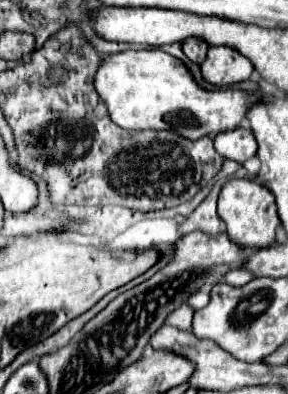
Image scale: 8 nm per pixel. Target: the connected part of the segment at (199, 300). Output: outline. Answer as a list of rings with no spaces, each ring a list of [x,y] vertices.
[[[199,289],[197,293],[193,293],[189,299],[187,299],[187,305],[191,307],[191,309],[203,309],[205,305],[209,303],[209,293],[205,293],[205,289]]]

